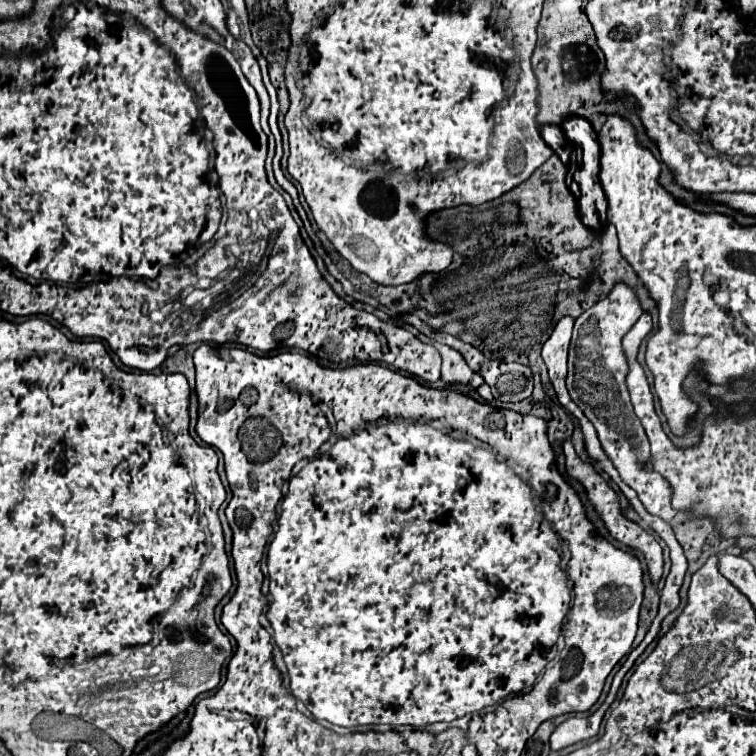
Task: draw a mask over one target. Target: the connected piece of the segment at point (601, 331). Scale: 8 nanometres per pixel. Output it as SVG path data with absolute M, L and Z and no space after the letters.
M617 283L613 291L595 303L589 311L585 311L573 327L573 339L569 347L569 375L567 389L571 399L579 405L585 417L595 425L599 441L605 453L615 463L623 481L637 491L641 503L651 515L657 515L665 521L675 517L675 509L671 507L673 487L669 481L661 477L651 465L649 439L643 431L641 421L633 413L633 405L629 401L629 391L625 385L625 377L629 371L629 363L623 353L621 339L641 317L641 307L635 297L635 291L625 283Z

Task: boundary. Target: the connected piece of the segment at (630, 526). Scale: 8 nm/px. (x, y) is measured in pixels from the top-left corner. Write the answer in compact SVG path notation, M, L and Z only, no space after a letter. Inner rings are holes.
M615 519L615 523L605 523L605 525L617 541L645 555L651 579L653 583L657 583L663 573L663 559L661 559L661 545L655 541L655 537L649 535L643 527L639 527L631 519Z

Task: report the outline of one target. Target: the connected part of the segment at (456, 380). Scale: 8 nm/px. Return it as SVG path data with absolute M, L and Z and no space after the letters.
M433 341L433 345L439 349L441 357L443 357L443 369L441 369L441 381L449 383L449 385L467 385L471 389L477 389L483 379L481 375L477 375L475 371L469 369L469 365L465 363L463 355L447 345L441 345L437 341Z

